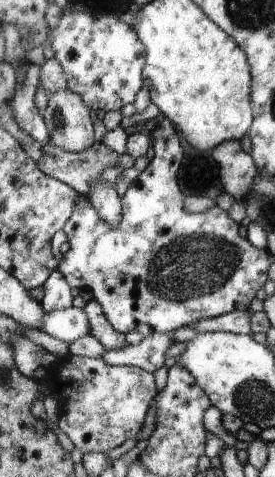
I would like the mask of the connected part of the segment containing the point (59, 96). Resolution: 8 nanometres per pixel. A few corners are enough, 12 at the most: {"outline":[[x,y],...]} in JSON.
{"outline":[[70,90],[51,94],[50,145],[80,153],[94,143],[90,109]]}

